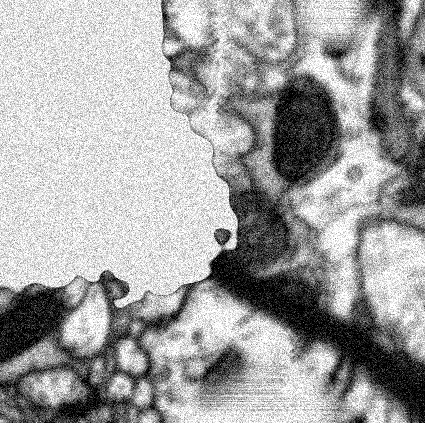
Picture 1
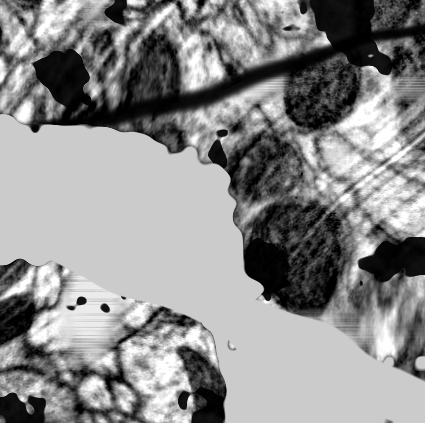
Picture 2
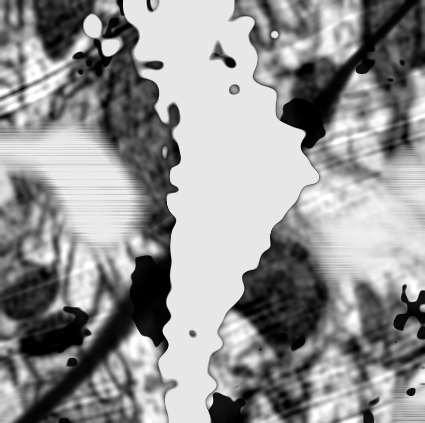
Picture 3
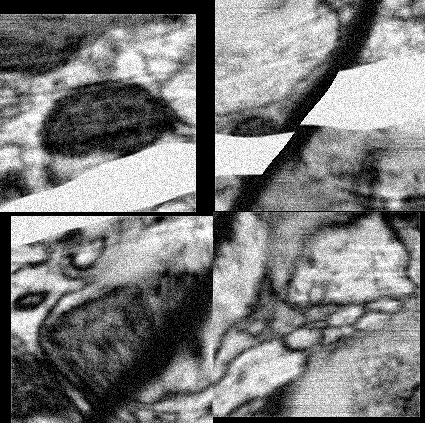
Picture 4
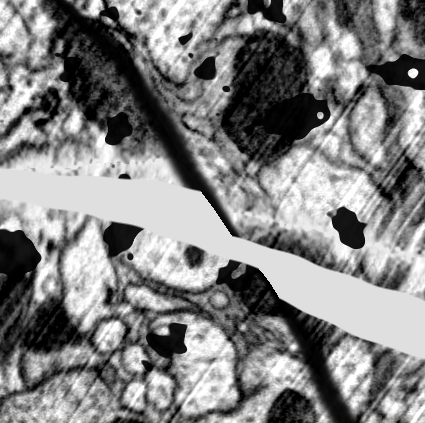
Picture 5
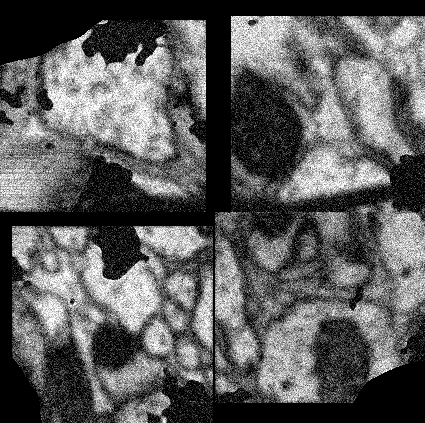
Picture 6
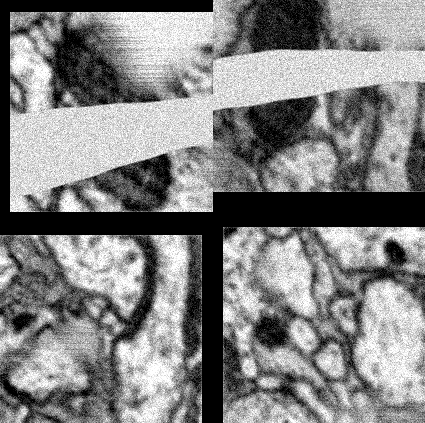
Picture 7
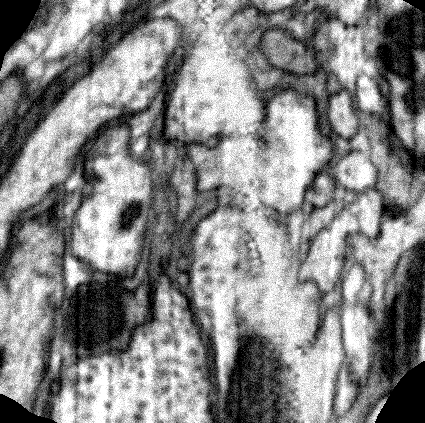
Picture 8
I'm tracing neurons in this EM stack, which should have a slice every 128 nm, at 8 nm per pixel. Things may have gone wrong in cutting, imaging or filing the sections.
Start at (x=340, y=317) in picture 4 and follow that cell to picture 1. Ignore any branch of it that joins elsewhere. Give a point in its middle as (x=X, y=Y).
(x=142, y=391)

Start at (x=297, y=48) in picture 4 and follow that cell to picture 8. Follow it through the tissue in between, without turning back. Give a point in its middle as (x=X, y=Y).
(x=108, y=231)

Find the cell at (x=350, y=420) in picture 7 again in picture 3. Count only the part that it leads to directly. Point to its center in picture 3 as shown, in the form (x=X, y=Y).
(x=104, y=386)

